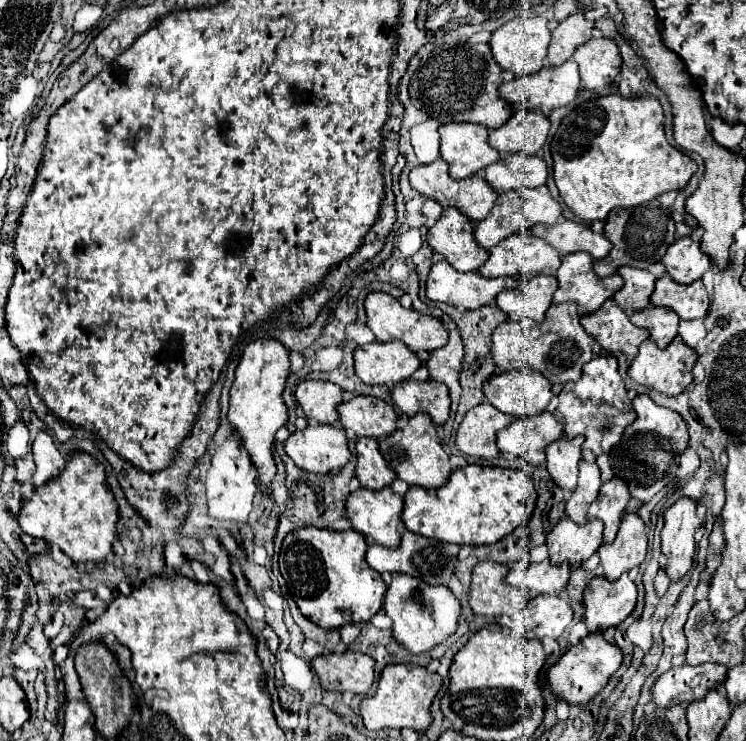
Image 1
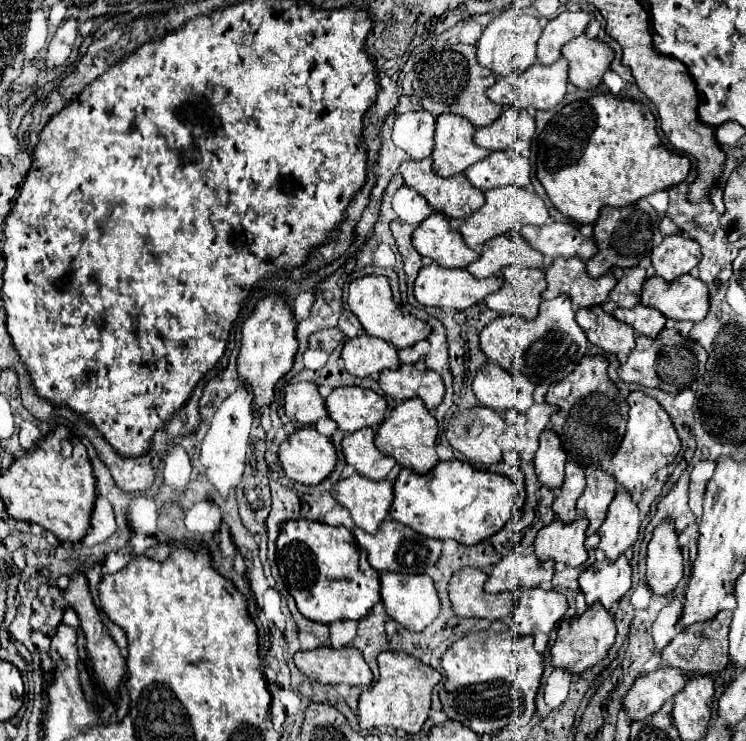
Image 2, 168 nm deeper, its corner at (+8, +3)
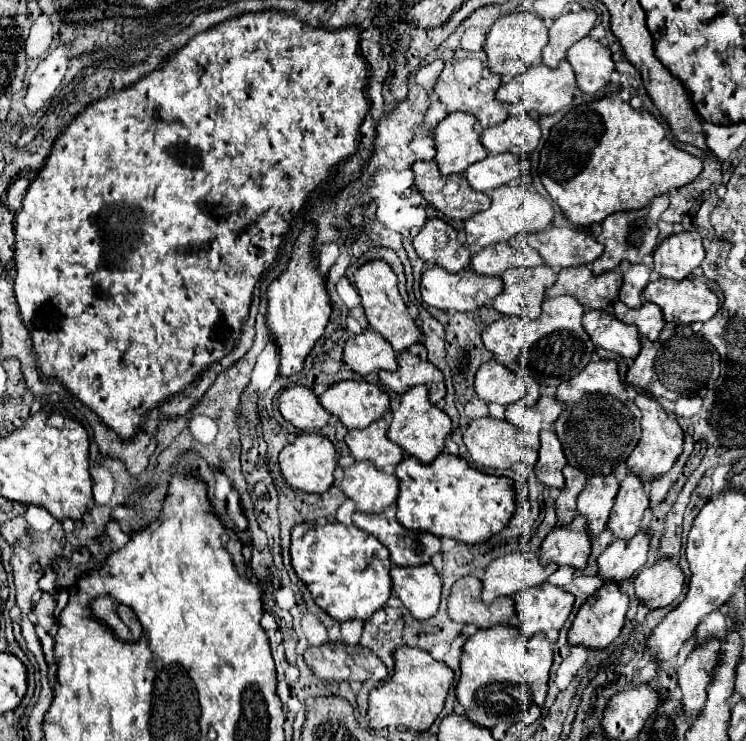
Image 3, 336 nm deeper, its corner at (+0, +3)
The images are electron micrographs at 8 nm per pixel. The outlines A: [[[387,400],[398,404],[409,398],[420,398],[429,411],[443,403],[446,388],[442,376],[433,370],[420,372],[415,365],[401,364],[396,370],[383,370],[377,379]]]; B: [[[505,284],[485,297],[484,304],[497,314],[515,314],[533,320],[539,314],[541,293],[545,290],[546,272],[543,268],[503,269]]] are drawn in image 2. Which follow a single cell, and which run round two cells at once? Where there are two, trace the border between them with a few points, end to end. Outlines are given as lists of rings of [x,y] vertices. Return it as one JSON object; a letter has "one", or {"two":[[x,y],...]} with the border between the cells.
{"A":"one","B":"one"}

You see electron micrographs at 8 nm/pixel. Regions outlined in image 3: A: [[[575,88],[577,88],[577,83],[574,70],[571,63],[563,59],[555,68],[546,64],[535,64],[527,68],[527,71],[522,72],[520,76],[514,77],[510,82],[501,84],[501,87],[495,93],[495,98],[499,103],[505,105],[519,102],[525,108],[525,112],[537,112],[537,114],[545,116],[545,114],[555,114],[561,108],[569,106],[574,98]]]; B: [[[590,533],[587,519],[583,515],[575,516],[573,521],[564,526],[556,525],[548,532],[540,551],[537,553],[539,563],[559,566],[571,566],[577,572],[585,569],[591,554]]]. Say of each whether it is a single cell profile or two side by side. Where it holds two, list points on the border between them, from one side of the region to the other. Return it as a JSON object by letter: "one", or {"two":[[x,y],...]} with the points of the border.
{"A":"one","B":"one"}

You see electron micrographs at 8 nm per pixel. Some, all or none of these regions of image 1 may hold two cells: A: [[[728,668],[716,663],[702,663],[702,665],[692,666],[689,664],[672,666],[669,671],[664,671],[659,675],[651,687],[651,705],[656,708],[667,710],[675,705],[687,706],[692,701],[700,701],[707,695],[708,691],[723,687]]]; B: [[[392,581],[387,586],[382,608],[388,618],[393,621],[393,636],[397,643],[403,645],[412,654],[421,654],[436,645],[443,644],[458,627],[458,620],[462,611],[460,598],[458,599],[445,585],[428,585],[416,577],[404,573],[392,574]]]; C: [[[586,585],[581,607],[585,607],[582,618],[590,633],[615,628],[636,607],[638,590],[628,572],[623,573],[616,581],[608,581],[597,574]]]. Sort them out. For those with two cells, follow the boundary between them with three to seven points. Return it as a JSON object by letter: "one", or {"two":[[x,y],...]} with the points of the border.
{"A":"one","B":"one","C":"one"}

